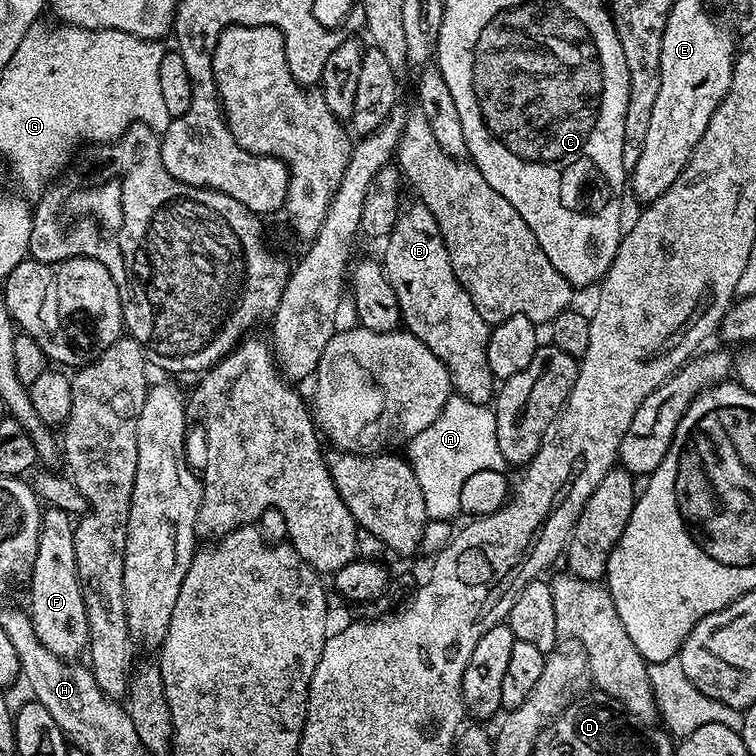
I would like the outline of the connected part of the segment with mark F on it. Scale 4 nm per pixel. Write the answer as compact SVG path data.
M45 507L40 517L40 533L38 534L38 554L32 563L30 581L32 585L28 588L27 611L32 617L34 634L38 634L45 646L56 656L72 662L76 656L88 647L88 608L84 604L85 589L82 587L80 572L76 568L76 555L74 554L74 520L69 513L54 507Z

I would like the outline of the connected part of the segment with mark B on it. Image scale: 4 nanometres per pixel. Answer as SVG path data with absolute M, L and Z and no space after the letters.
M413 202L409 208L407 205L396 217L396 224L383 244L384 273L390 286L394 286L394 294L398 294L403 327L430 346L444 363L455 395L475 404L488 404L494 396L494 377L490 362L486 362L490 325L478 314L462 282L458 282L434 214L425 204Z

